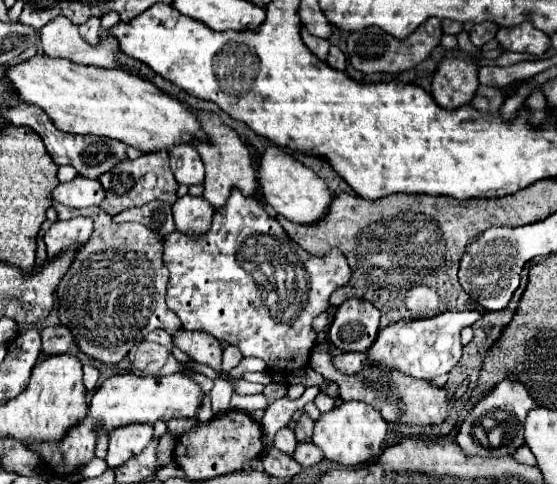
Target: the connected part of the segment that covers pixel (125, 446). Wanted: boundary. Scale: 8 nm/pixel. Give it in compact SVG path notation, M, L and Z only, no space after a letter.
M132 424L120 430L112 430L106 462L110 468L122 466L126 460L144 452L152 440L152 424Z

